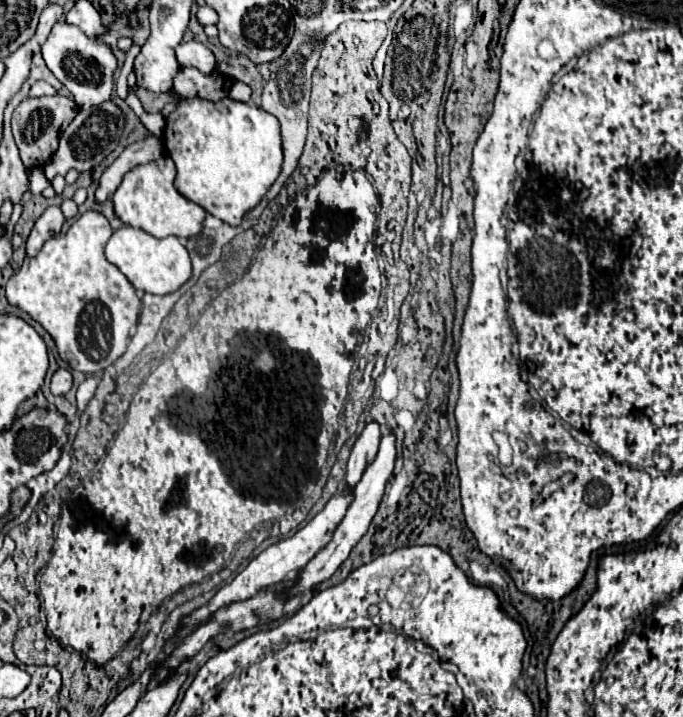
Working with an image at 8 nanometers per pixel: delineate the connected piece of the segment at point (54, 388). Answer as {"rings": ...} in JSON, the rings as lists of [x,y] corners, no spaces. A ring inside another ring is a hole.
{"rings":[[[58,369],[52,375],[52,383],[50,383],[52,395],[66,395],[70,387],[72,387],[72,373],[68,369]]]}

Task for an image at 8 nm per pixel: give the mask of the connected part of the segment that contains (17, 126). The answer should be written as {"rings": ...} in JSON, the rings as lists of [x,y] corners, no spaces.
{"rings":[[[54,95],[54,97],[40,97],[40,99],[24,99],[12,117],[12,131],[14,131],[14,139],[16,145],[20,149],[20,157],[24,167],[30,171],[34,167],[42,167],[50,161],[50,157],[56,153],[58,149],[58,137],[60,137],[60,129],[62,125],[70,123],[78,113],[78,107],[74,103],[74,99],[70,97],[62,97],[62,95]]]}

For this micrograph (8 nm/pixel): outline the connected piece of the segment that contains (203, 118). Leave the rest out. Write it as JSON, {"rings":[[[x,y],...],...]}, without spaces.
{"rings":[[[186,99],[168,115],[162,135],[164,147],[176,163],[176,189],[186,199],[198,203],[206,213],[218,217],[230,227],[238,227],[248,211],[252,211],[282,167],[280,123],[264,109],[228,99],[204,101]]]}

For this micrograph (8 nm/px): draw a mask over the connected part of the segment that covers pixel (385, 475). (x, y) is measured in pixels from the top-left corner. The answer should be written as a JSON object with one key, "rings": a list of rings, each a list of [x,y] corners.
{"rings":[[[388,429],[388,431],[382,435],[382,439],[380,439],[380,449],[378,449],[376,459],[366,467],[366,471],[362,473],[362,479],[358,481],[358,485],[356,485],[356,489],[354,489],[354,503],[350,505],[350,511],[346,511],[342,523],[336,527],[332,541],[330,541],[322,551],[318,551],[318,555],[314,555],[314,559],[310,559],[310,563],[302,569],[298,583],[290,589],[292,595],[298,595],[298,593],[302,593],[304,589],[310,589],[310,587],[314,587],[314,585],[318,585],[318,583],[330,579],[332,573],[334,573],[334,571],[342,565],[342,561],[350,555],[352,547],[364,537],[364,533],[368,531],[368,525],[370,525],[372,517],[376,515],[376,509],[378,509],[380,501],[382,501],[384,487],[386,487],[386,483],[388,483],[388,479],[390,479],[390,475],[392,475],[392,471],[394,471],[394,461],[396,461],[396,435],[394,435],[392,429]]]}

